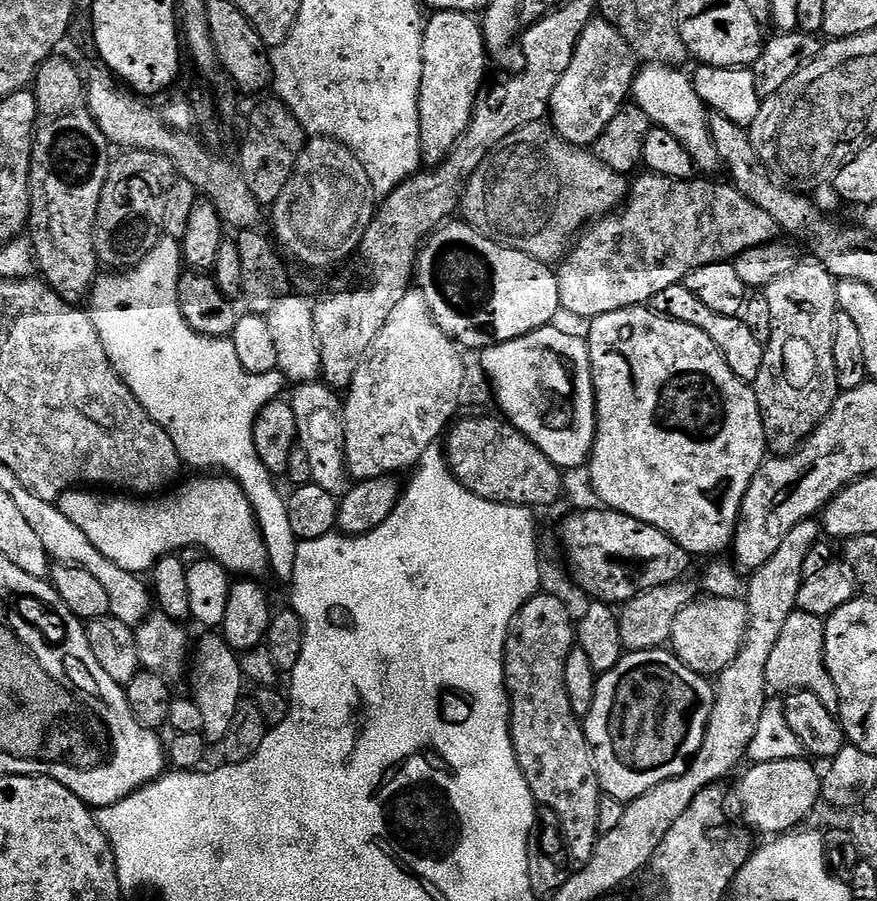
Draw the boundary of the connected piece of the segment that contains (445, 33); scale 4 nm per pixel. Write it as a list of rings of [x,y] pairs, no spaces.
[[[432,12],[424,25],[424,41],[422,42],[424,65],[422,66],[422,86],[418,98],[418,114],[420,115],[420,158],[425,165],[435,166],[448,159],[450,150],[466,134],[470,126],[470,118],[476,109],[476,99],[485,87],[484,75],[488,72],[490,53],[484,43],[484,30],[481,21],[471,12]]]

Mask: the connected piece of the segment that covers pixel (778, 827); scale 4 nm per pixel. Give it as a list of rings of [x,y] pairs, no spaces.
[[[795,758],[792,760],[761,760],[753,763],[753,768],[736,784],[736,789],[730,792],[730,800],[736,803],[740,816],[745,820],[743,823],[749,829],[757,828],[760,832],[780,832],[776,834],[788,834],[799,829],[800,824],[816,808],[816,803],[822,800],[822,776],[811,759]]]

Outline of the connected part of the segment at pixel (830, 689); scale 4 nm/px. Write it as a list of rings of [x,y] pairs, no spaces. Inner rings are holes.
[[[794,611],[782,626],[782,635],[766,662],[766,682],[773,693],[809,692],[822,702],[831,712],[840,711],[840,691],[826,662],[824,661],[824,621],[825,617]]]

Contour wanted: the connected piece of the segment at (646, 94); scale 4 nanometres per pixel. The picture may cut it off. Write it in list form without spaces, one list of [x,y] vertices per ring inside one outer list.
[[[650,64],[641,67],[632,81],[631,99],[652,119],[653,125],[670,130],[690,154],[701,173],[721,171],[720,155],[708,129],[709,109],[704,107],[702,98],[692,85],[692,77],[686,71],[667,64]]]

